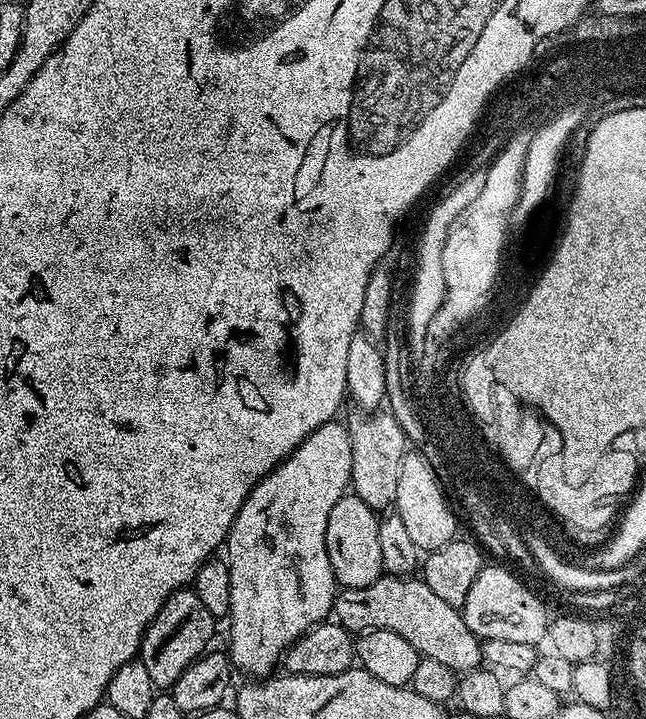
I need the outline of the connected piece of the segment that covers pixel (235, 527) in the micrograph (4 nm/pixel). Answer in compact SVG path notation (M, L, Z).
M333 422L324 424L318 430L311 432L308 437L285 458L284 463L278 465L273 472L267 472L260 481L250 490L246 502L238 510L234 522L228 531L226 541L226 559L230 570L230 610L227 619L232 620L228 628L227 655L230 657L233 669L237 673L245 672L248 678L268 678L277 671L282 657L297 640L307 634L311 628L323 624L333 615L336 603L338 585L334 574L330 570L330 558L326 554L326 518L330 518L330 510L334 510L334 502L342 498L349 491L352 483L352 438L348 435L348 429L343 423Z

